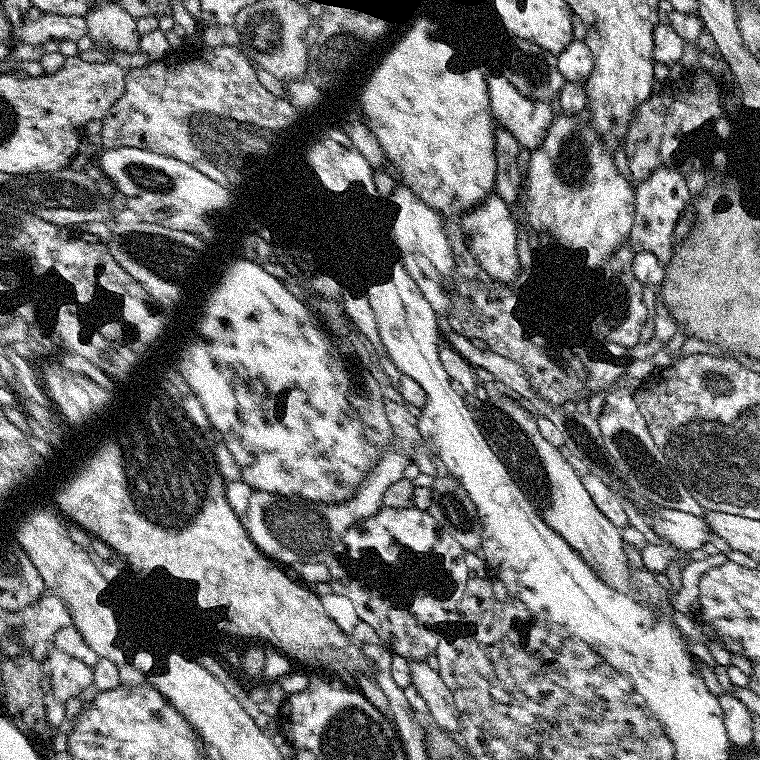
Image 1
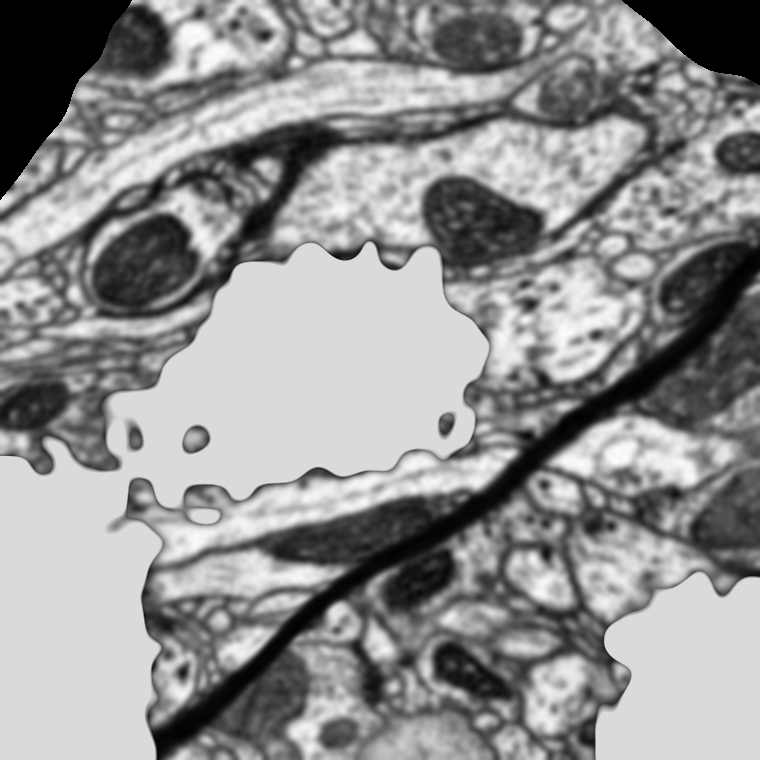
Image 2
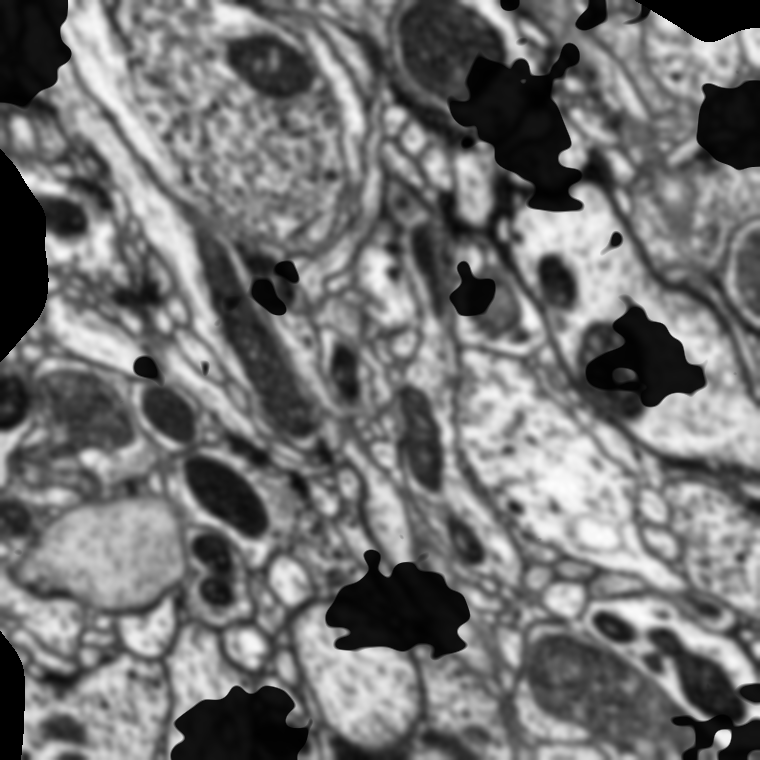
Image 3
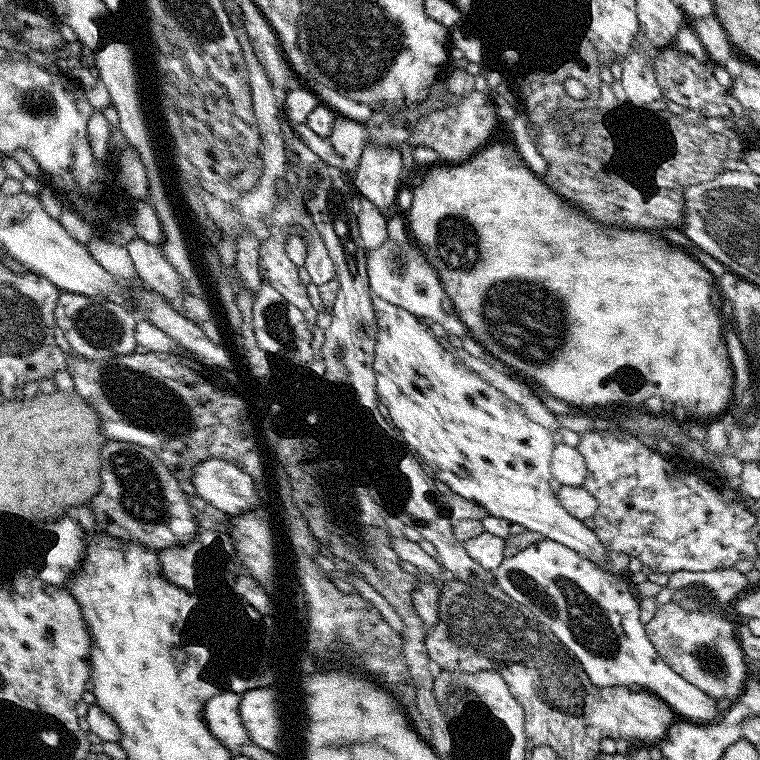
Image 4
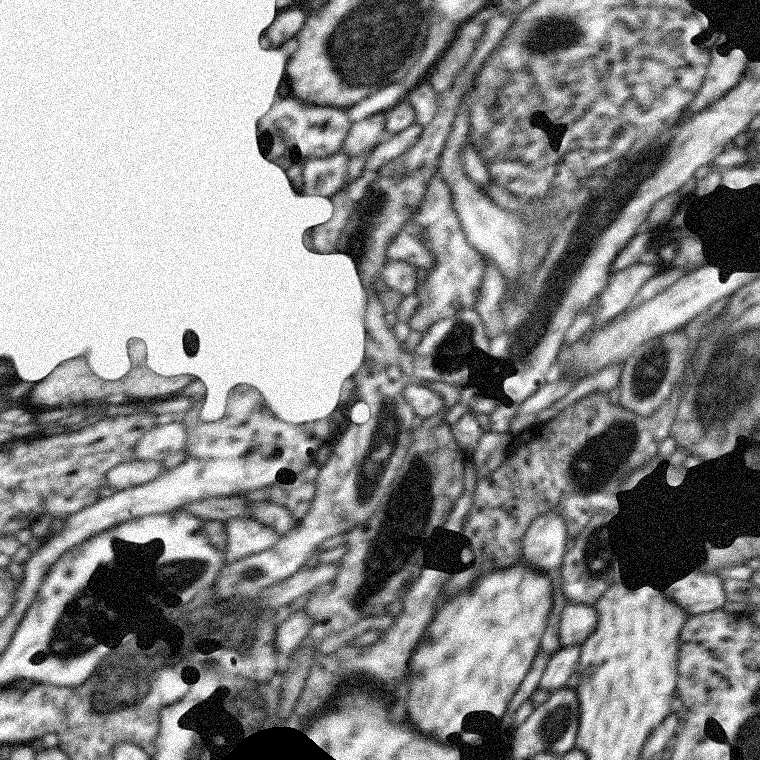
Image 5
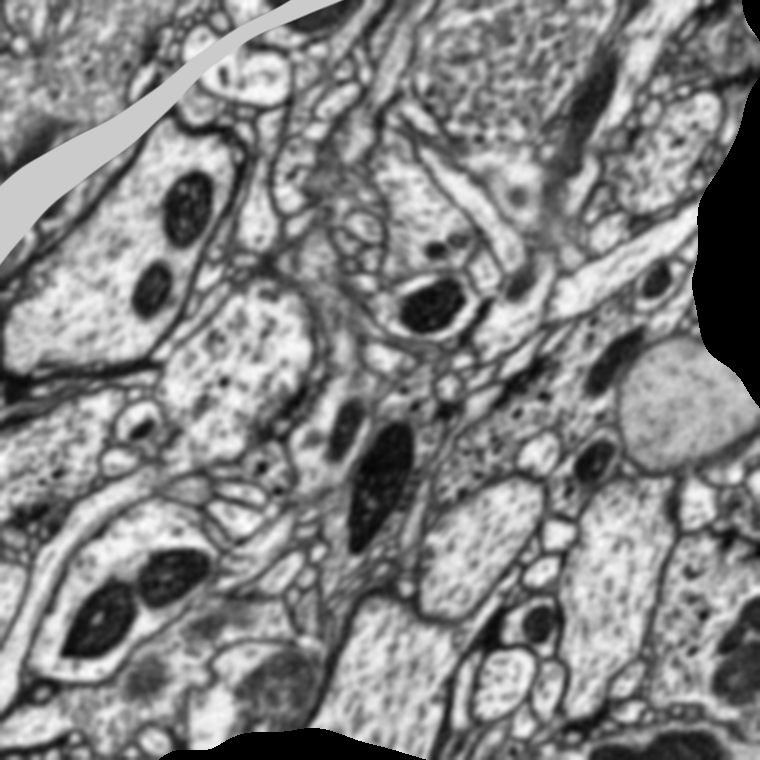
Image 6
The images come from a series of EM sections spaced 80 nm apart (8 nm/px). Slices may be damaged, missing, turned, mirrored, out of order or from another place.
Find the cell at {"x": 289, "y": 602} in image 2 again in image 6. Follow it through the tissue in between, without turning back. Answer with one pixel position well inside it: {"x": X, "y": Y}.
{"x": 607, "y": 232}

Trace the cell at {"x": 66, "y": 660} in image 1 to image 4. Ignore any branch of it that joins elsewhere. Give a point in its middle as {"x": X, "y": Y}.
{"x": 639, "y": 83}

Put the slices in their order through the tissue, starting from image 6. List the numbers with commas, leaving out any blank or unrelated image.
6, 5, 4, 3, 2, 1

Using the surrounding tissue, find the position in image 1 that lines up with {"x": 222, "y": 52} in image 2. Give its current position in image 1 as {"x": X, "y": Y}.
{"x": 150, "y": 746}

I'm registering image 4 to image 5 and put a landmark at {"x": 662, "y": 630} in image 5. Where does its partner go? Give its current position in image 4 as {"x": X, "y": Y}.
{"x": 90, "y": 600}

